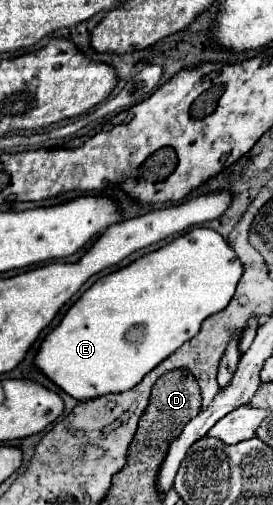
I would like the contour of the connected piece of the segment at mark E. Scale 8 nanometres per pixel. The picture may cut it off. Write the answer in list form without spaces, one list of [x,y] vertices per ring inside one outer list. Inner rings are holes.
[[[193,228],[167,246],[131,262],[129,266],[101,276],[91,288],[83,292],[83,296],[65,312],[61,322],[43,338],[33,364],[75,400],[91,400],[105,394],[121,394],[125,390],[131,390],[159,362],[163,362],[179,346],[191,340],[199,332],[199,326],[207,316],[221,312],[229,304],[241,274],[243,264],[239,256],[219,232],[211,228]],[[131,326],[141,326],[143,338],[139,342],[125,340],[125,332]]]

